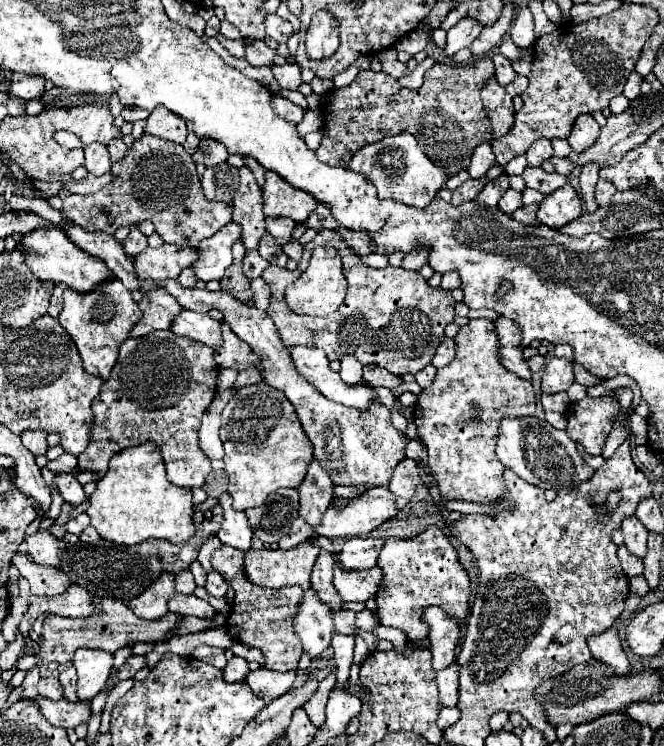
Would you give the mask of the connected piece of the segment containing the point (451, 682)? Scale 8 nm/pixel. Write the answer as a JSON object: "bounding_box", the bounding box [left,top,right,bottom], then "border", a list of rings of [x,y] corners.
{"bounding_box":[437,663,459,707],"border":[[[451,663],[447,669],[437,673],[439,699],[443,707],[455,707],[459,701],[459,663]]]}

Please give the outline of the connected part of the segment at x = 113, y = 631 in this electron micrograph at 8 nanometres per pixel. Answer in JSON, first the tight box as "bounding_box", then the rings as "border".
{"bounding_box":[39,595,181,665],"border":[[[93,595],[93,615],[87,619],[65,619],[59,615],[47,615],[43,623],[43,643],[39,647],[39,661],[41,663],[51,663],[57,661],[61,665],[73,661],[73,653],[79,647],[99,647],[109,653],[115,653],[121,647],[131,647],[135,643],[157,643],[163,641],[165,637],[173,635],[177,629],[177,623],[181,621],[181,615],[167,613],[159,621],[145,621],[145,619],[135,619],[133,611],[121,601],[121,599],[111,599],[111,597],[99,597]]]}

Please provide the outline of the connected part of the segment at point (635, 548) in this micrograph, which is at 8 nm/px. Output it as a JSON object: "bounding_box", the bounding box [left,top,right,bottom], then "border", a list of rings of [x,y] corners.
{"bounding_box":[621,515,647,557],"border":[[[631,515],[631,517],[623,519],[621,529],[625,533],[625,547],[633,555],[645,557],[645,553],[647,553],[647,527],[643,527],[643,523],[639,523],[639,519],[635,519],[635,515]]]}

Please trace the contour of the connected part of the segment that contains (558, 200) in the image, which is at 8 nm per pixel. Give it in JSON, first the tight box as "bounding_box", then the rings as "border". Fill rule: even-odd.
{"bounding_box":[537,183,583,229],"border":[[[567,183],[565,187],[557,189],[553,195],[545,197],[539,211],[537,211],[537,219],[541,225],[559,229],[565,227],[567,223],[575,221],[583,209],[581,209],[583,201],[579,199],[577,191]]]}

